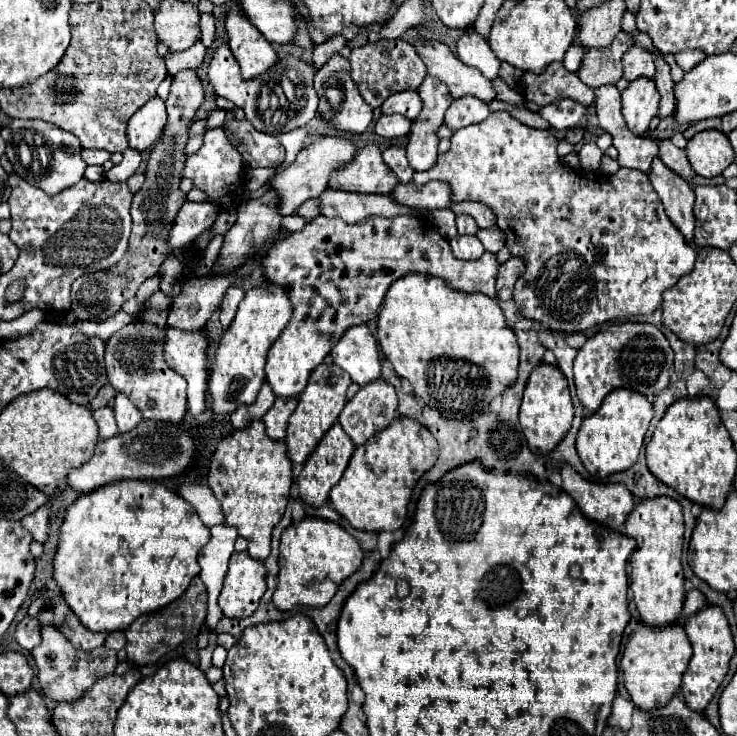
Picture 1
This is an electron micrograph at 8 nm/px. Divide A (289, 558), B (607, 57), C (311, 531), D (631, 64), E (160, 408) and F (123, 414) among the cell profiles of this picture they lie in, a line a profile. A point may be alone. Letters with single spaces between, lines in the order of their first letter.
A C
B
D
E
F

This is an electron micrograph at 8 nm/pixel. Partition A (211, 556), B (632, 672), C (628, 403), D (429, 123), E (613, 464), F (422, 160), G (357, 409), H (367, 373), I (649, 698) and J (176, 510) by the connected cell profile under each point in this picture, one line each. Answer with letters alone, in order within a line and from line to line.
A
B I
C E
D F
G
H
J

